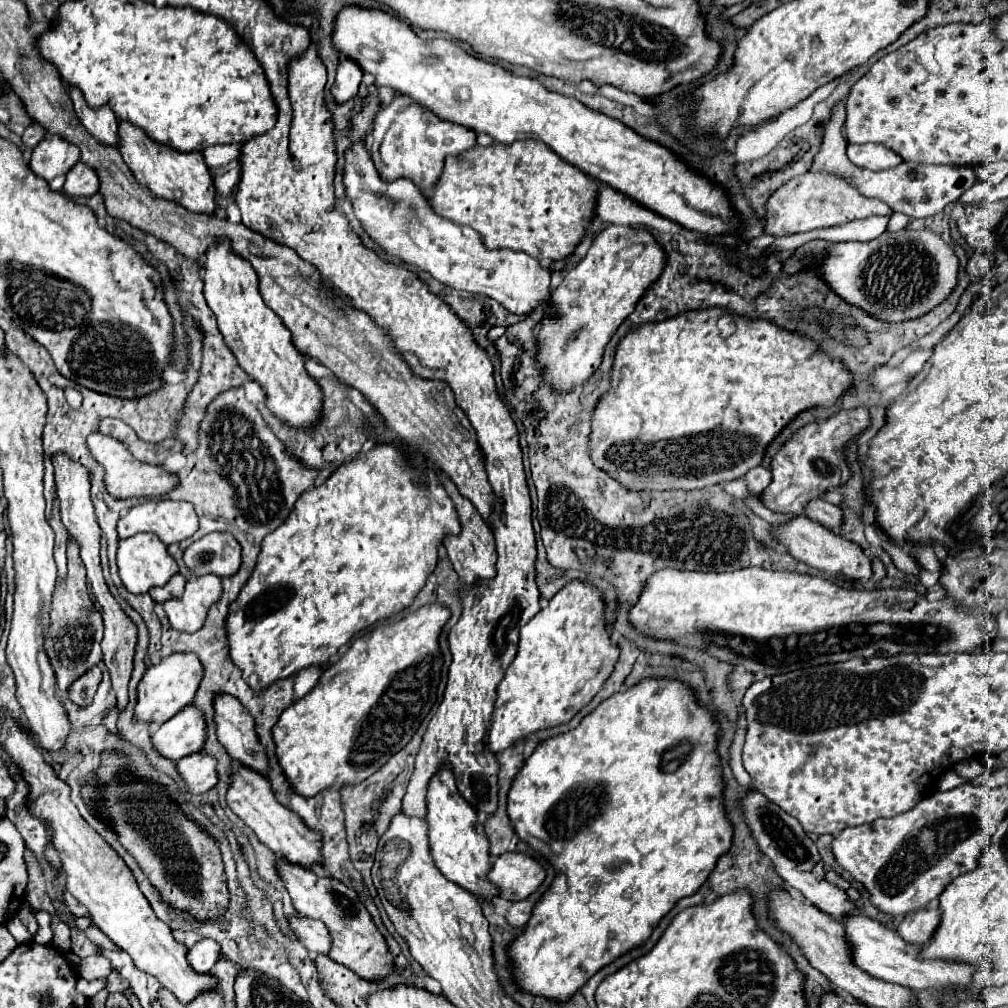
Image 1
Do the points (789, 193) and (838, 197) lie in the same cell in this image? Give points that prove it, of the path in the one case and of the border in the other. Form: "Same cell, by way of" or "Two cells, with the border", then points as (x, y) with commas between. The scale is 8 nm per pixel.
Same cell, by way of (814, 192)

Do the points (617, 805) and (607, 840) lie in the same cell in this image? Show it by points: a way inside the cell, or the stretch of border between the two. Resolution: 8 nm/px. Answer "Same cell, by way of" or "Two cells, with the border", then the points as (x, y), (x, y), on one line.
Same cell, by way of (614, 820)

